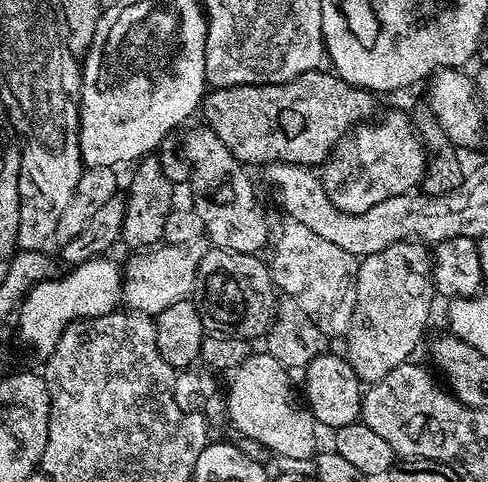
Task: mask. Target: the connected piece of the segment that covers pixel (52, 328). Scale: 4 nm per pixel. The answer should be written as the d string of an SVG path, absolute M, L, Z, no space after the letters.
M101 255L83 264L73 265L67 276L59 275L53 280L40 282L24 297L16 313L18 336L32 351L39 352L39 357L50 355L56 342L60 342L60 334L64 334L73 320L107 316L119 307L124 272L116 261L106 259L110 258Z

